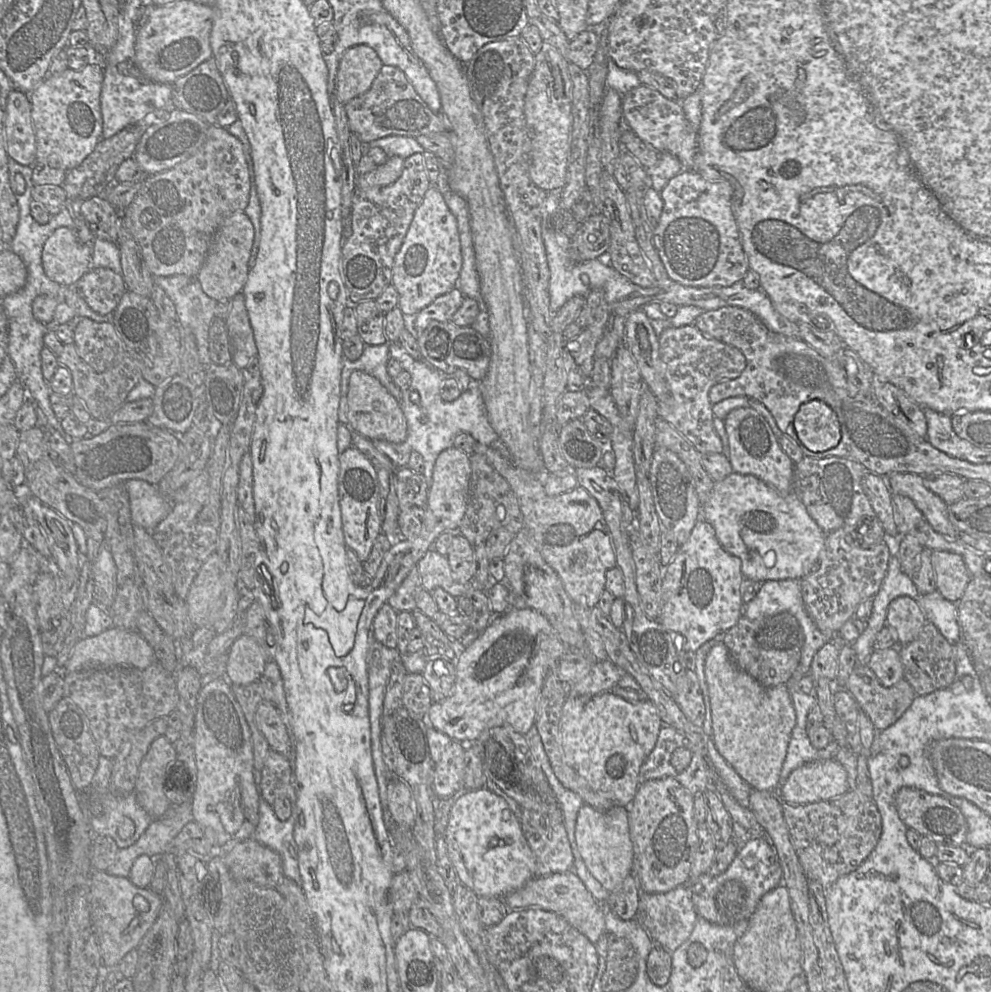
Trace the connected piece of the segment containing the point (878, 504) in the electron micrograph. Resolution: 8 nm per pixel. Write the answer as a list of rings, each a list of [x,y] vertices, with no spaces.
[[[867,472],[863,476],[861,484],[886,535],[895,537],[899,535],[899,530],[892,501],[893,492],[885,478]]]

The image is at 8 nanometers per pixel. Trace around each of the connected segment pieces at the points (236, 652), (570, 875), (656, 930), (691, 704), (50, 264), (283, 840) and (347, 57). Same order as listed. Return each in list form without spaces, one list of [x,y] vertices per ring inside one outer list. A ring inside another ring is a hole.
[[[242,634],[227,653],[225,679],[231,684],[253,683],[264,675],[268,661],[265,650],[252,637]]]
[[[574,871],[533,877],[520,889],[502,897],[502,900],[510,910],[539,908],[554,912],[562,916],[593,944],[606,932],[603,905],[594,899]]]
[[[632,867],[630,874],[638,888],[638,921],[651,939],[671,954],[688,939],[698,918],[697,911],[690,898],[689,887],[680,885],[665,893],[646,893],[641,888],[640,879],[635,868]]]
[[[687,669],[678,682],[678,692],[671,695],[687,719],[696,727],[702,728],[705,719],[705,705],[696,673]]]
[[[59,227],[42,250],[42,265],[49,279],[61,285],[74,285],[92,268],[92,245],[81,242],[70,227]]]
[[[260,796],[259,821],[253,838],[280,855],[285,877],[301,887],[298,848],[294,839],[296,820],[297,816],[290,816],[286,821],[279,820],[275,815],[273,806]]]
[[[355,45],[342,55],[336,78],[336,99],[347,102],[367,92],[380,72],[383,63],[367,45]]]

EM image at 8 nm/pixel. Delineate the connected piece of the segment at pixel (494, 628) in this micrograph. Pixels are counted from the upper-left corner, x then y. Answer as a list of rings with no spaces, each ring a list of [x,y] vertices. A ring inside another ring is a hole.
[[[527,606],[509,608],[505,614],[494,616],[489,625],[479,634],[477,639],[462,652],[456,664],[457,676],[454,689],[445,700],[432,703],[426,715],[427,724],[462,744],[471,743],[482,731],[499,726],[511,727],[514,731],[525,736],[533,727],[535,722],[536,705],[541,693],[547,668],[551,663],[556,663],[567,652],[571,651],[568,646],[559,639],[553,627],[542,613]]]

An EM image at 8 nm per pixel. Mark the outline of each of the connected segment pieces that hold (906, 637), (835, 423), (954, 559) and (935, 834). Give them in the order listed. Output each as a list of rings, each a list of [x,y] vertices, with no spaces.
[[[909,596],[897,597],[888,606],[886,627],[896,632],[900,645],[913,641],[926,622],[919,604]]]
[[[813,400],[802,404],[793,425],[801,444],[811,452],[825,452],[841,441],[841,426],[837,415],[822,401]]]
[[[933,551],[931,563],[937,590],[956,605],[962,598],[971,577],[963,558],[947,551]]]
[[[903,787],[895,795],[895,806],[904,825],[915,830],[920,836],[952,847],[965,846],[968,831],[965,817],[958,807],[943,797],[917,788]]]

